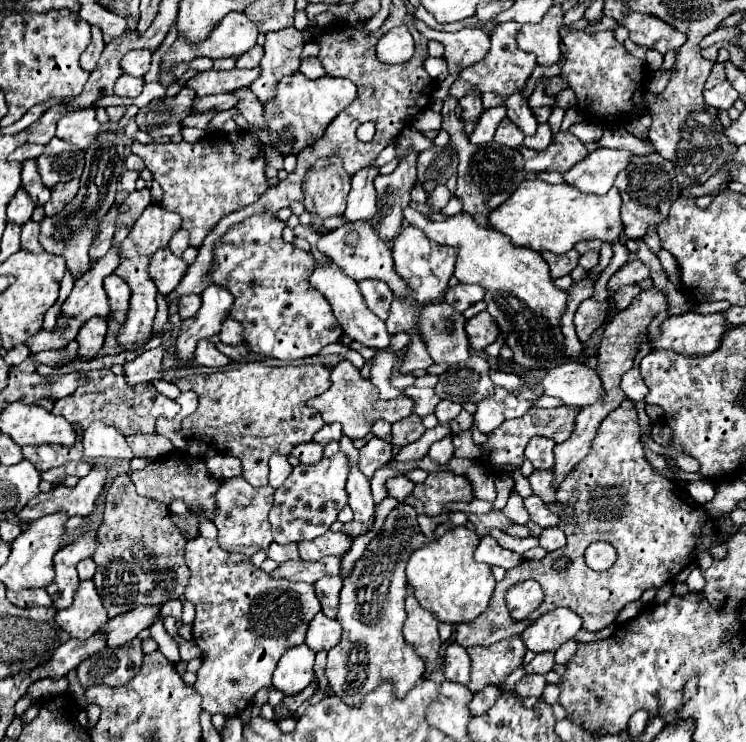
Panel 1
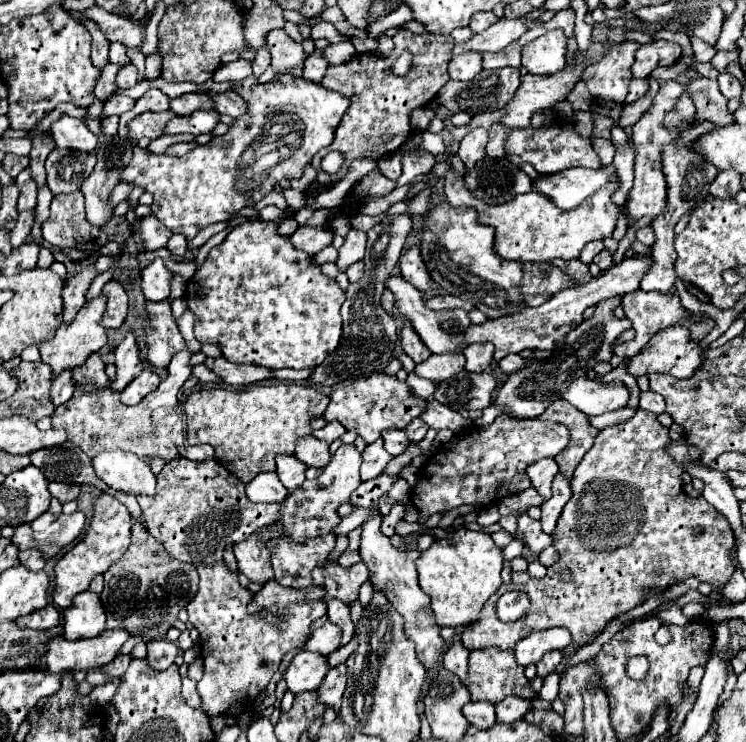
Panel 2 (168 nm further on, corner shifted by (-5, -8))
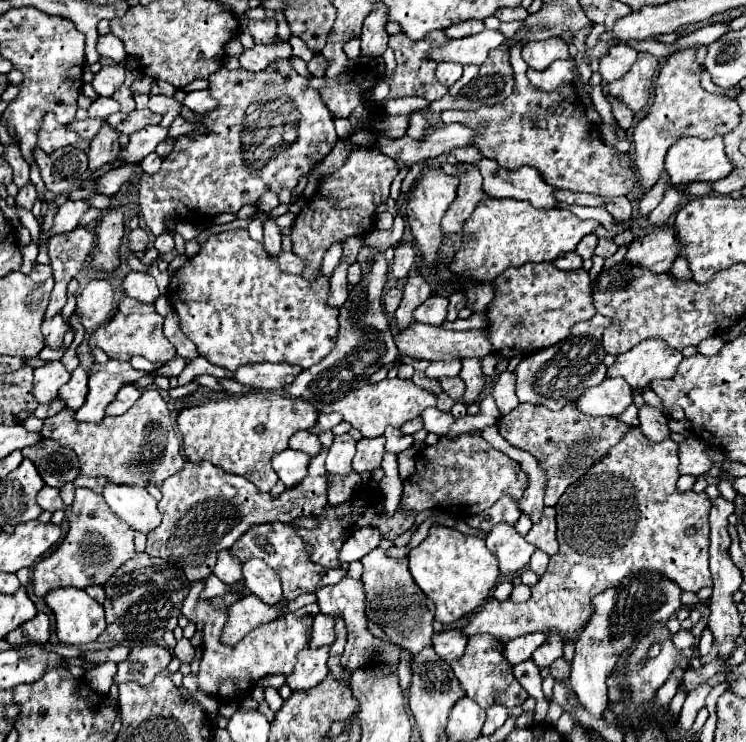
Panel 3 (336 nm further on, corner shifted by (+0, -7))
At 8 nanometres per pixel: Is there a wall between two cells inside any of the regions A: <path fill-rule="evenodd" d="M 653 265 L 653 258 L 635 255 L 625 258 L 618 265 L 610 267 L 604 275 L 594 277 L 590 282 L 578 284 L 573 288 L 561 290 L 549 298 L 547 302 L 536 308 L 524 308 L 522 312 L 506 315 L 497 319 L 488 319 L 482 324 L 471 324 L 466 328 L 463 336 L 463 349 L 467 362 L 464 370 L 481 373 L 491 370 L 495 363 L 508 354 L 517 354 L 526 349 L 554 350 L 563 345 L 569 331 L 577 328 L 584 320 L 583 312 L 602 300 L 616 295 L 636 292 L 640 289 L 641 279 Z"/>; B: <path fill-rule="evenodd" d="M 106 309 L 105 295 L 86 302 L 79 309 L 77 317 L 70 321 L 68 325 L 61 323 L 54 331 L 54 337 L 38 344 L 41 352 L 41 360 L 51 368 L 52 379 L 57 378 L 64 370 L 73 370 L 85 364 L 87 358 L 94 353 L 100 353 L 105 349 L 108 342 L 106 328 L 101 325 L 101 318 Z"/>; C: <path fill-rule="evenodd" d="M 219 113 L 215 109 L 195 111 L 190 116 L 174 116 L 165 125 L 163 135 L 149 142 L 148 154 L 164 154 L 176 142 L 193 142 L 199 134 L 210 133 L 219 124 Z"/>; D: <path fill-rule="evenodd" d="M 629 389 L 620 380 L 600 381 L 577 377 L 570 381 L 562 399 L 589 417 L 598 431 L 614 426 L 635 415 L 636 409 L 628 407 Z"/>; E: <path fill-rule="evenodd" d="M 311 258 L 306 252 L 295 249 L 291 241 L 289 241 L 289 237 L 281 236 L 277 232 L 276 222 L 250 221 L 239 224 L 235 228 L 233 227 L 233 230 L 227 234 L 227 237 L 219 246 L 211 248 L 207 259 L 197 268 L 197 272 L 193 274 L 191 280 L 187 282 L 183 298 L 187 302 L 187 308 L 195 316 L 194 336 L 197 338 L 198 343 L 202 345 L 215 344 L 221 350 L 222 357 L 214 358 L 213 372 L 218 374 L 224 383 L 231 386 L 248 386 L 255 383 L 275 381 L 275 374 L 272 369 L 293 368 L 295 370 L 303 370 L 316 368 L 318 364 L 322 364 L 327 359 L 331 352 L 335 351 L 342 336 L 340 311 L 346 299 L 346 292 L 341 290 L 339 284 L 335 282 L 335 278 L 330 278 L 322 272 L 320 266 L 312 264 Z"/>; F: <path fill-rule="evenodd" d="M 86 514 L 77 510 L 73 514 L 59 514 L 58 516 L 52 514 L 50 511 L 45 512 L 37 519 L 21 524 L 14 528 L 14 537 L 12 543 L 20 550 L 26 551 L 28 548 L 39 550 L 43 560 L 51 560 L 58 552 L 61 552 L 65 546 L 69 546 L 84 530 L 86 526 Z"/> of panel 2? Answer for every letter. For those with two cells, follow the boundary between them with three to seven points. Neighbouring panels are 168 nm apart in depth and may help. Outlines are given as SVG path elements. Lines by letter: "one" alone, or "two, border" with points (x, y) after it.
A: two, border (463, 348), (471, 343), (489, 342), (493, 346), (492, 355), (495, 362)
B: one
C: two, border (163, 135), (187, 132), (195, 136)
D: two, border (627, 407), (608, 412), (589, 417)
E: two, border (221, 357), (234, 363), (253, 363), (271, 369)
F: one

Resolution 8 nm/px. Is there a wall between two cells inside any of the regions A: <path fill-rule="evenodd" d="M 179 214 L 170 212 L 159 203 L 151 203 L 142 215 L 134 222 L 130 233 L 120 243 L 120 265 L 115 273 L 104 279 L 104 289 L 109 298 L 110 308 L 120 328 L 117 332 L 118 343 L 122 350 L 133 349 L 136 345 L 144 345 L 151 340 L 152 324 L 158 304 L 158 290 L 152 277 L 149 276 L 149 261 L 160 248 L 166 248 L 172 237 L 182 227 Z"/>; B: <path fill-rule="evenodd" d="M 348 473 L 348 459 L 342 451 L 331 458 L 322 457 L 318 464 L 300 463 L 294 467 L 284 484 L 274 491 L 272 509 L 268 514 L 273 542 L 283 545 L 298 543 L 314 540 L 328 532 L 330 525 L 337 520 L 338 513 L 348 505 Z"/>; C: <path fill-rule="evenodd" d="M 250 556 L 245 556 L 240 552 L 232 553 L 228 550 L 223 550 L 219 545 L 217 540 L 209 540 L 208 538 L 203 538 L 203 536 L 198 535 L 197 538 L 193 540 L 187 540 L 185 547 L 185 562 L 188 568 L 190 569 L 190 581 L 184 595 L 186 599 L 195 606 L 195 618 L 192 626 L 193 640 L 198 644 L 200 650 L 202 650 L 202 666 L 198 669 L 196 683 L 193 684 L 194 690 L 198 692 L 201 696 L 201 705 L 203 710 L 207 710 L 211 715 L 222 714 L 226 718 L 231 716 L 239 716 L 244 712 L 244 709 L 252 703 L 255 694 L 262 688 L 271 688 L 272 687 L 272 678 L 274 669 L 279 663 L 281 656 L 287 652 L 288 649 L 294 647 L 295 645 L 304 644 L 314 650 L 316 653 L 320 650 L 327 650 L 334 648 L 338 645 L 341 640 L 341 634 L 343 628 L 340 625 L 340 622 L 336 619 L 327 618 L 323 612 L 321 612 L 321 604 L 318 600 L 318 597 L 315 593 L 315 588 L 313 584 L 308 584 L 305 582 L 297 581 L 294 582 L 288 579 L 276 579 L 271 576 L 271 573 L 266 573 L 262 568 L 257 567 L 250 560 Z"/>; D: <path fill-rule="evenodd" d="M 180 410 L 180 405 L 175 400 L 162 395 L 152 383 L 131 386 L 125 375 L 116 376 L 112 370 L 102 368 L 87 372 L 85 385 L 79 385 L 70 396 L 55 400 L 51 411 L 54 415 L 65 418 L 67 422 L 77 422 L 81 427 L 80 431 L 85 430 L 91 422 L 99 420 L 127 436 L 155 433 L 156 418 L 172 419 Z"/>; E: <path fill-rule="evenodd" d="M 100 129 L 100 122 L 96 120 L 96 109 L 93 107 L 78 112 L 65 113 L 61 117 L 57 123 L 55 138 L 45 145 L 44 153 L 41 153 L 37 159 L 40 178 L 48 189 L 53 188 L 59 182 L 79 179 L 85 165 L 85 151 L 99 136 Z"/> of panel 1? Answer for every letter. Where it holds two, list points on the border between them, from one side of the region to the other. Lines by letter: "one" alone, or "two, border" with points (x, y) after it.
A: two, border (114, 273), (125, 281), (130, 290), (127, 317), (120, 327)
B: one
C: two, border (320, 610), (308, 624), (305, 631), (305, 642)
D: one
E: two, border (55, 137), (74, 143), (84, 151)

